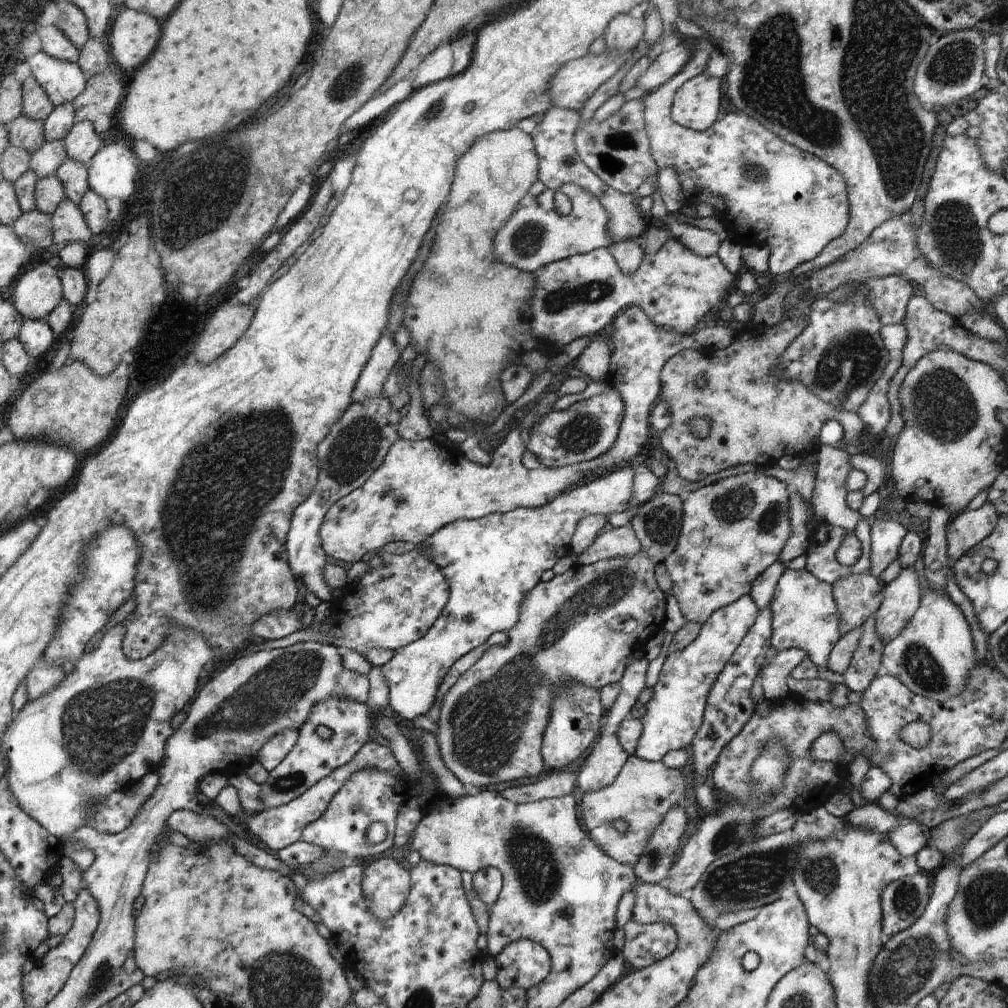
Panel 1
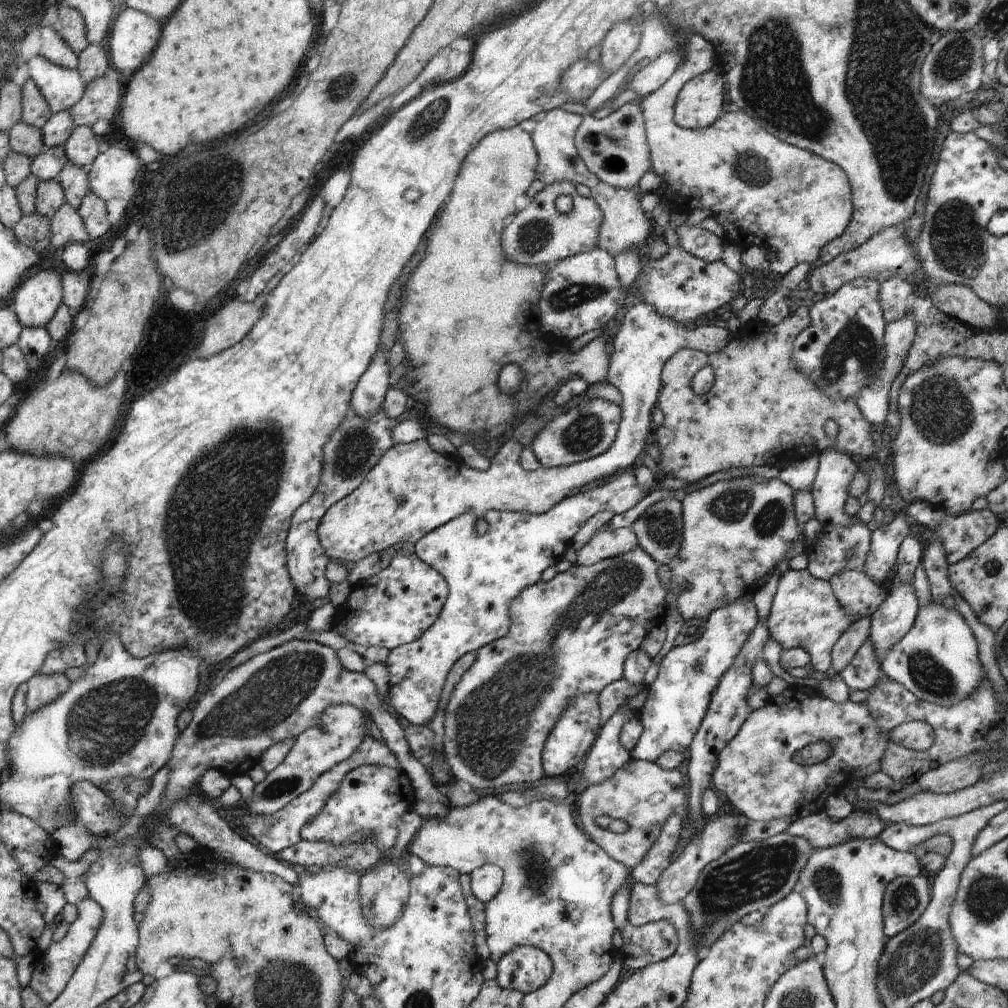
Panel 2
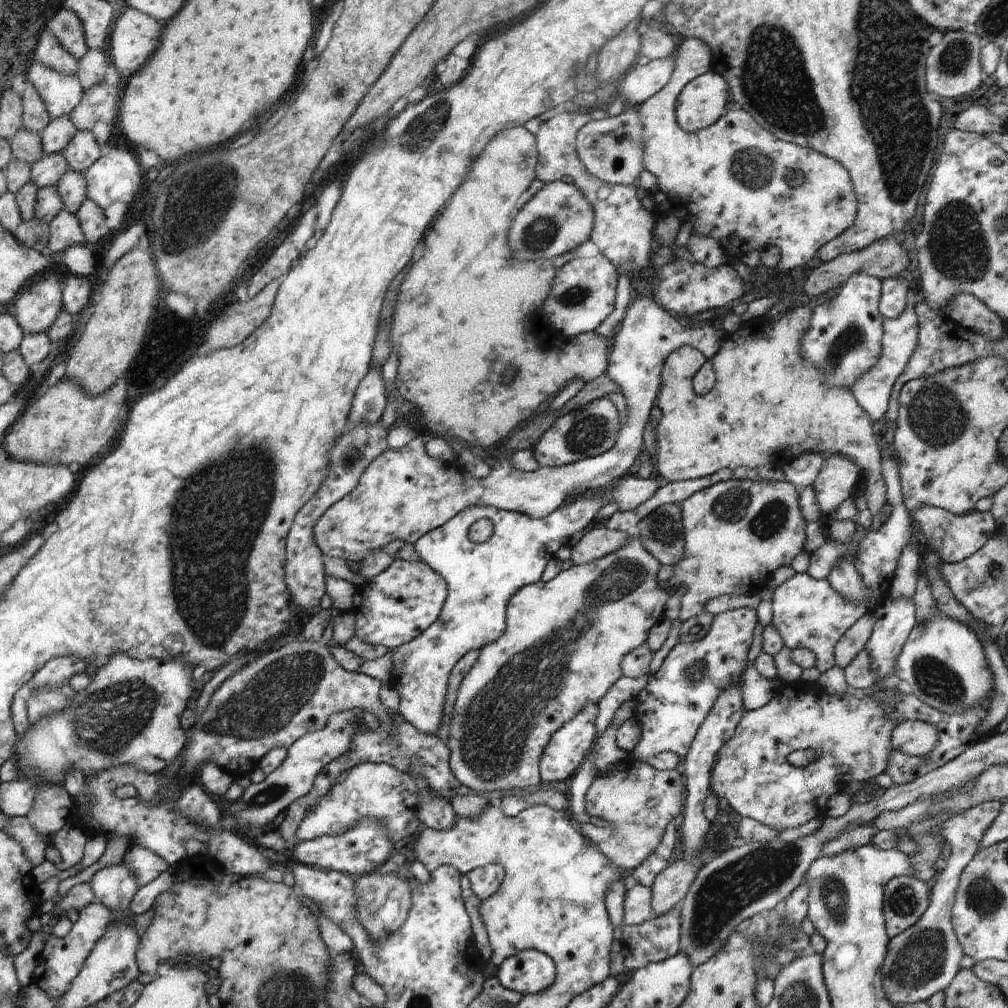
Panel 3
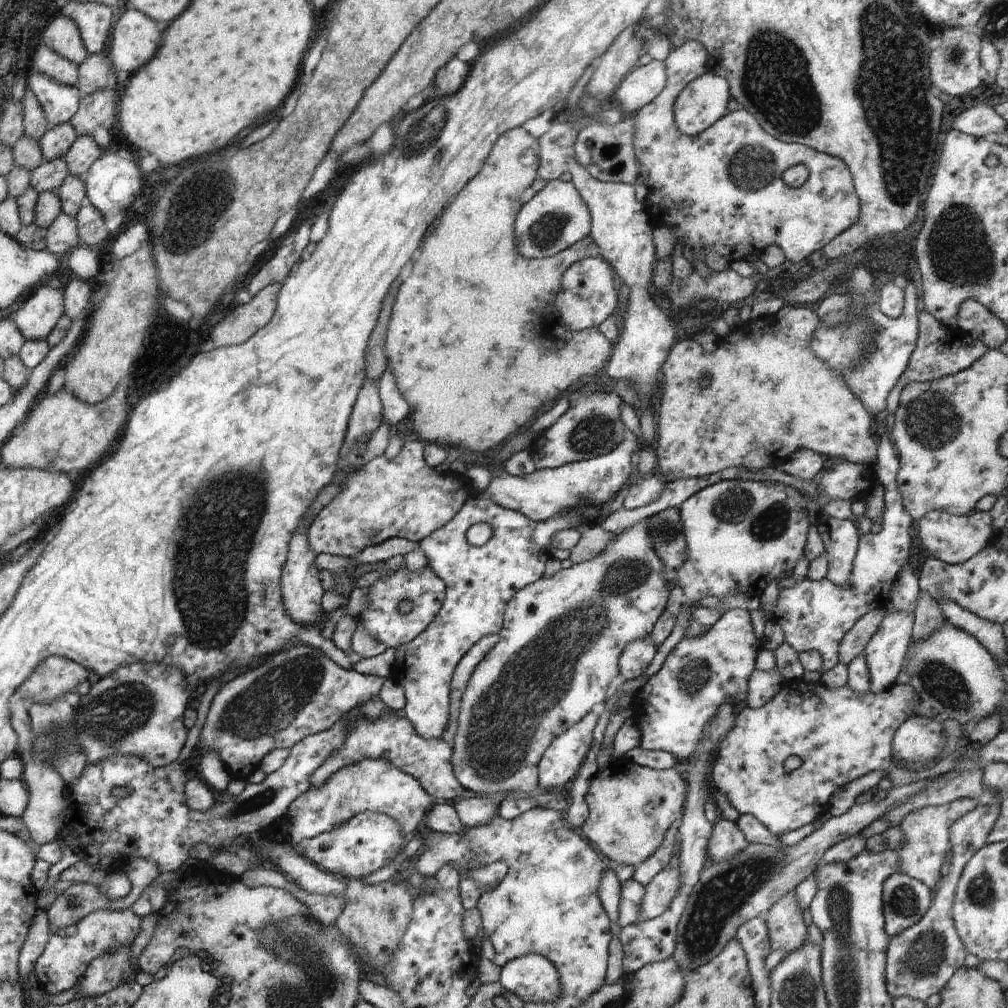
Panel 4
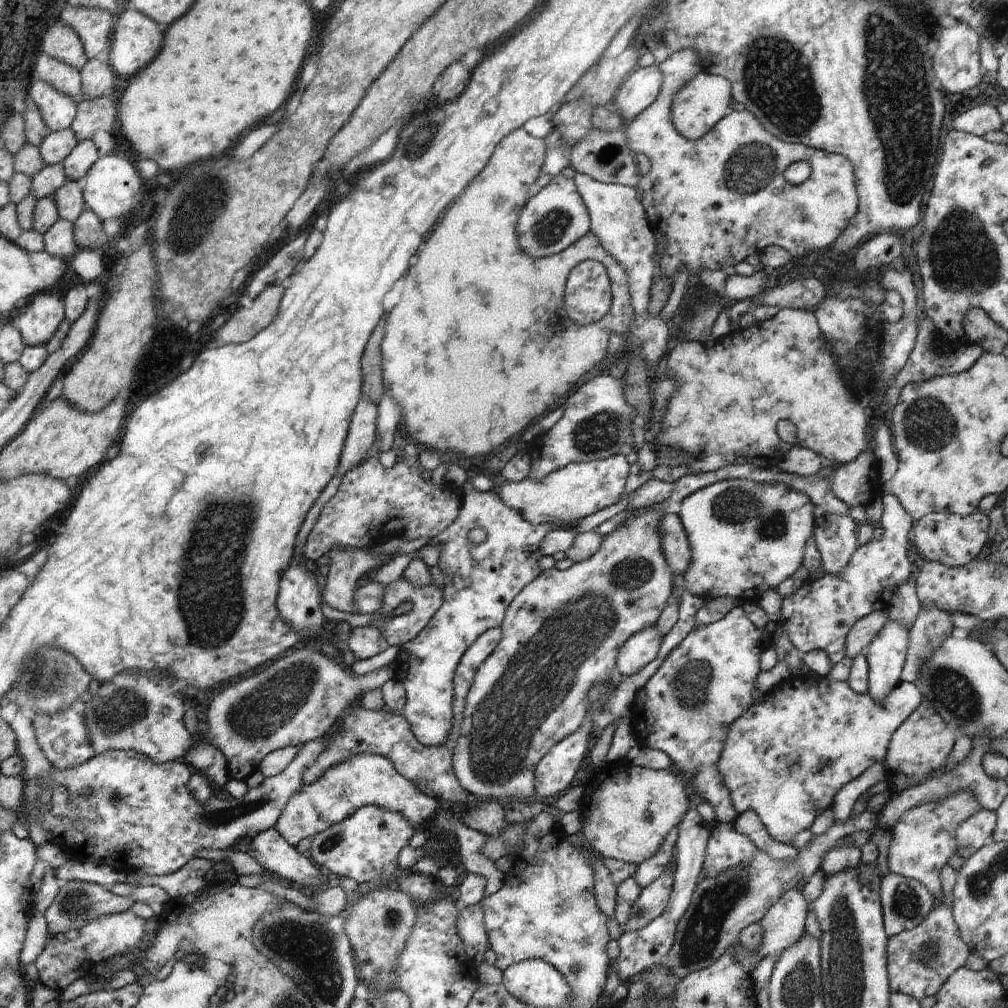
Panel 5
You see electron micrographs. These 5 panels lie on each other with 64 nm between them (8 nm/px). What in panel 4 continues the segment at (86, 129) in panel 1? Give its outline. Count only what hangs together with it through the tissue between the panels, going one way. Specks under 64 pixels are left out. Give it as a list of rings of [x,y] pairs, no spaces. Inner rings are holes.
[[[77,136],[70,150],[63,156],[66,161],[69,174],[84,177],[92,164],[103,156],[104,152],[94,143],[91,136]]]

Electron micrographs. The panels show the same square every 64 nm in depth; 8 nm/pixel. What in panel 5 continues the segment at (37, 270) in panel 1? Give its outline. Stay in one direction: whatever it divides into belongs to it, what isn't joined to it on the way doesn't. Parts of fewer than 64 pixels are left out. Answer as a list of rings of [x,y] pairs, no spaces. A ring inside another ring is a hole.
[[[56,289],[44,290],[21,305],[21,313],[15,318],[14,326],[19,330],[25,346],[40,346],[40,344],[46,345],[64,318],[65,308],[62,296]]]

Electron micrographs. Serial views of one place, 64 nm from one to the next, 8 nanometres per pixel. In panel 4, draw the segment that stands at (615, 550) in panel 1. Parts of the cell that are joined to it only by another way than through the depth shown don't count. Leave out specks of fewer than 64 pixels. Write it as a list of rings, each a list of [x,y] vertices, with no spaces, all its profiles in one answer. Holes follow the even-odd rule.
[[[584,522],[579,525],[580,540],[574,548],[570,549],[570,560],[573,564],[580,564],[596,556],[600,556],[603,550],[608,548],[608,544],[616,538],[616,534],[607,532],[598,524],[588,524]]]

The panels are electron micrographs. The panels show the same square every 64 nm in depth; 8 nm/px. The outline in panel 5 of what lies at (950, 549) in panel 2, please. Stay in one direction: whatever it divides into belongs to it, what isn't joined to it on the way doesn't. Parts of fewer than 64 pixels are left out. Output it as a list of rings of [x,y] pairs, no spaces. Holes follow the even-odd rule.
[[[978,510],[966,516],[932,512],[923,516],[914,526],[912,544],[918,547],[924,560],[940,562],[948,567],[962,567],[975,560],[988,542],[990,518]]]

